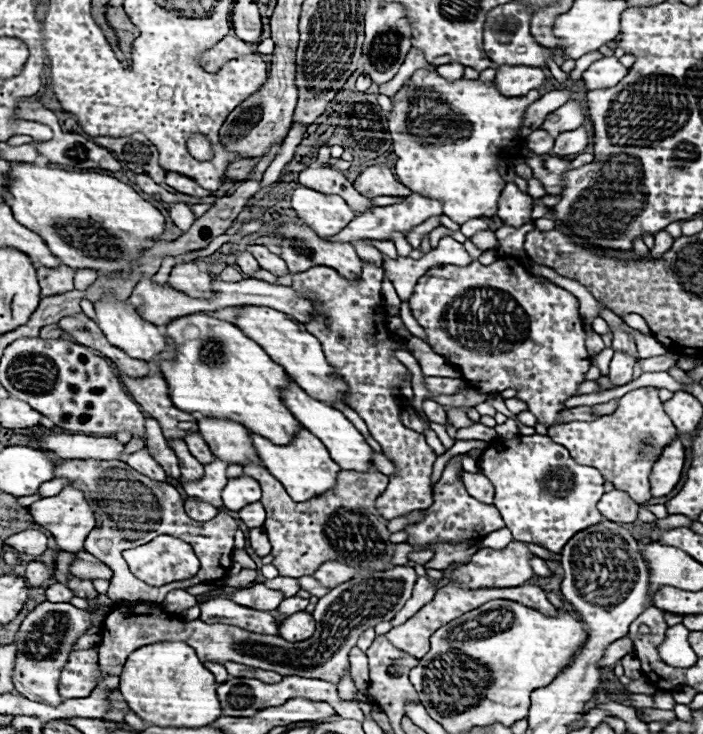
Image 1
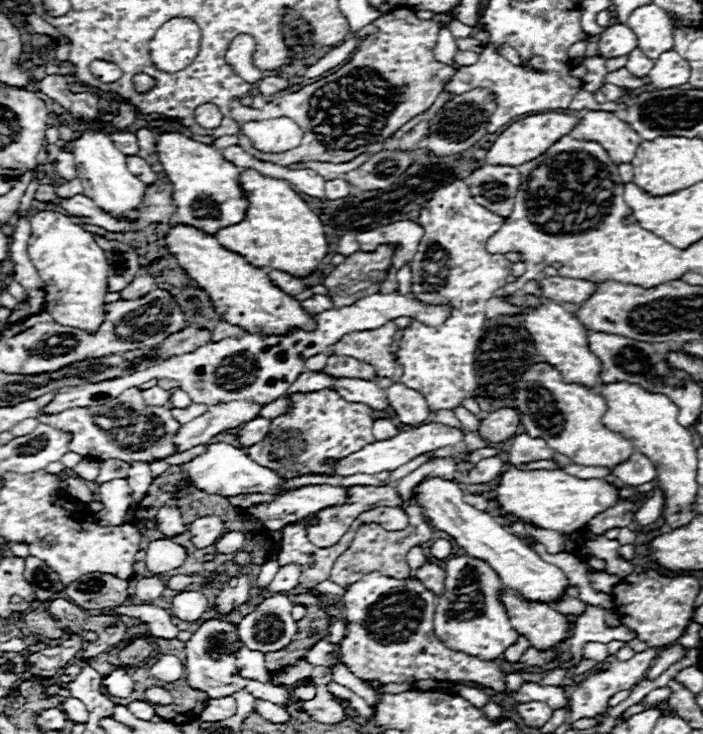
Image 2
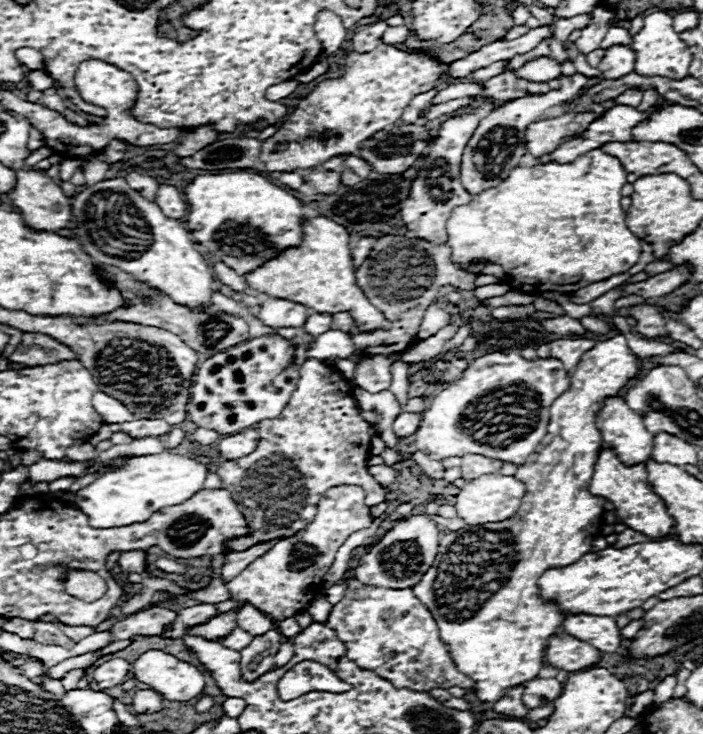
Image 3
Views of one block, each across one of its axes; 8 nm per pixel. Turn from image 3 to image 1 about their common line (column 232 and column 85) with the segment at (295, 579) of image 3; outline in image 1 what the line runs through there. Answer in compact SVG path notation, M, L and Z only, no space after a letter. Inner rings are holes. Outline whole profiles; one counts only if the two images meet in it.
M68 576L68 582L66 582L66 586L74 592L74 596L78 596L78 598L96 598L96 588L94 588L94 584L92 582L88 582L88 580L82 580L82 578L76 578L76 576Z

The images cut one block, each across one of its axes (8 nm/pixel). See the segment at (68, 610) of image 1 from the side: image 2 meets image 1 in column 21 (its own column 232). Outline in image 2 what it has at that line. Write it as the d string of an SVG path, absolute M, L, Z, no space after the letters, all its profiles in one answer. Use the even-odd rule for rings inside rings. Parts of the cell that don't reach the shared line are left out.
M208 620L204 622L194 634L192 638L186 642L186 678L188 684L196 690L204 690L210 698L222 698L222 696L230 696L240 688L246 688L254 698L262 698L262 700L270 700L274 704L286 704L286 698L290 694L290 690L294 690L294 694L300 700L310 700L314 696L314 684L306 684L306 686L272 686L272 684L262 684L258 680L244 680L238 676L236 670L236 658L232 652L226 650L236 650L240 648L242 642L236 636L236 626L222 622L222 620Z

